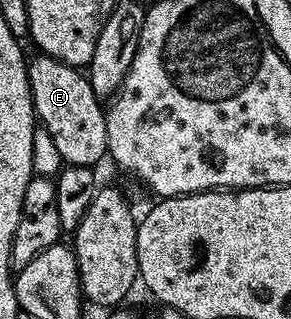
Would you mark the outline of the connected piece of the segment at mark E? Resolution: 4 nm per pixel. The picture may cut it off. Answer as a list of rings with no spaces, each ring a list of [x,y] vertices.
[[[37,57],[29,59],[26,71],[41,129],[52,136],[52,144],[56,144],[65,165],[97,167],[97,162],[108,154],[108,124],[98,93],[79,67],[69,66],[58,58]]]

